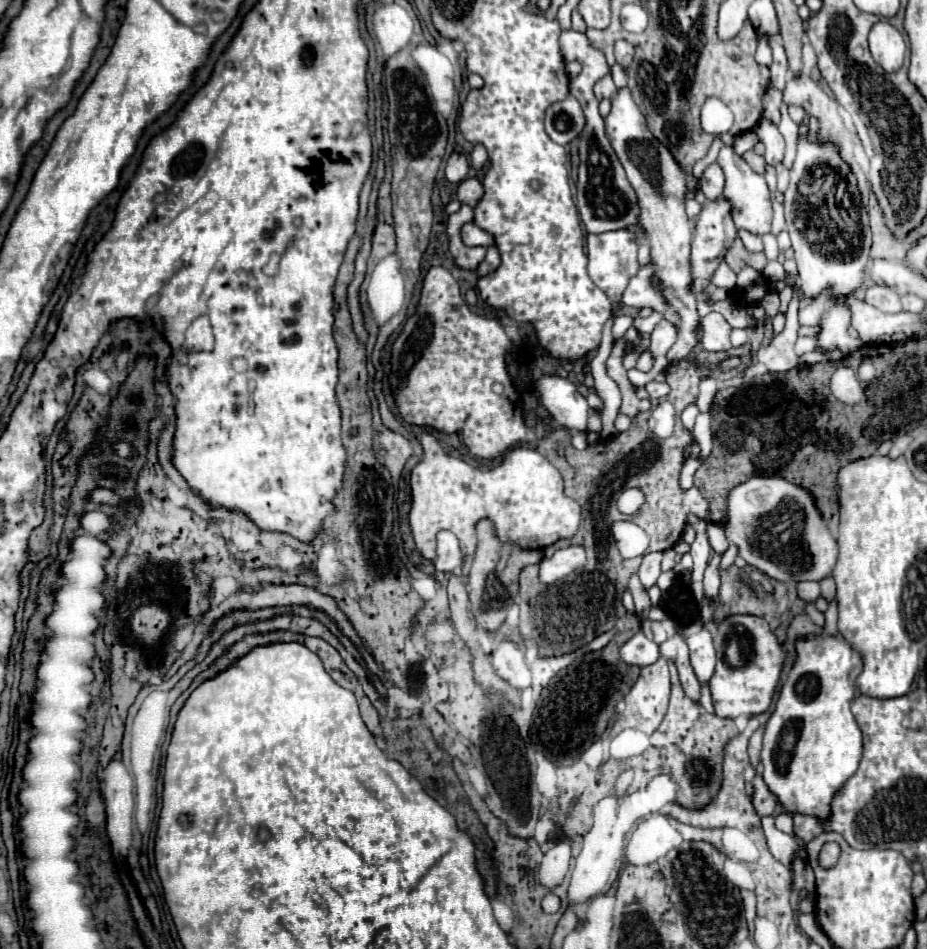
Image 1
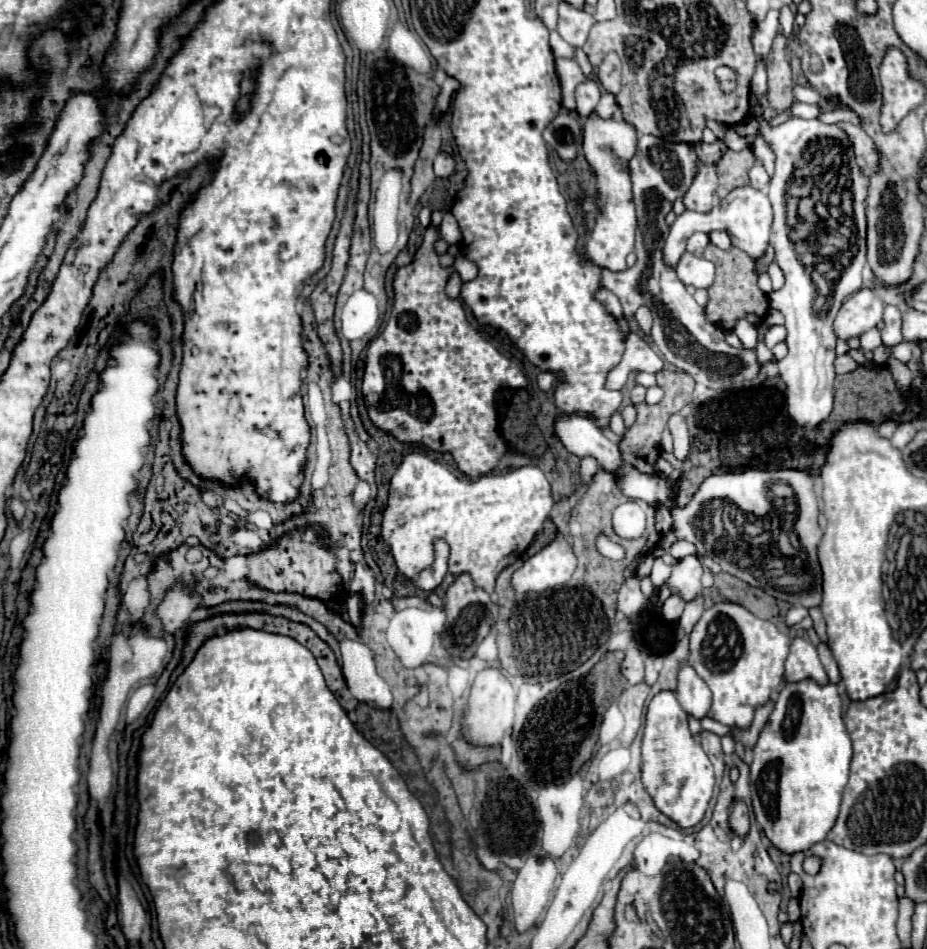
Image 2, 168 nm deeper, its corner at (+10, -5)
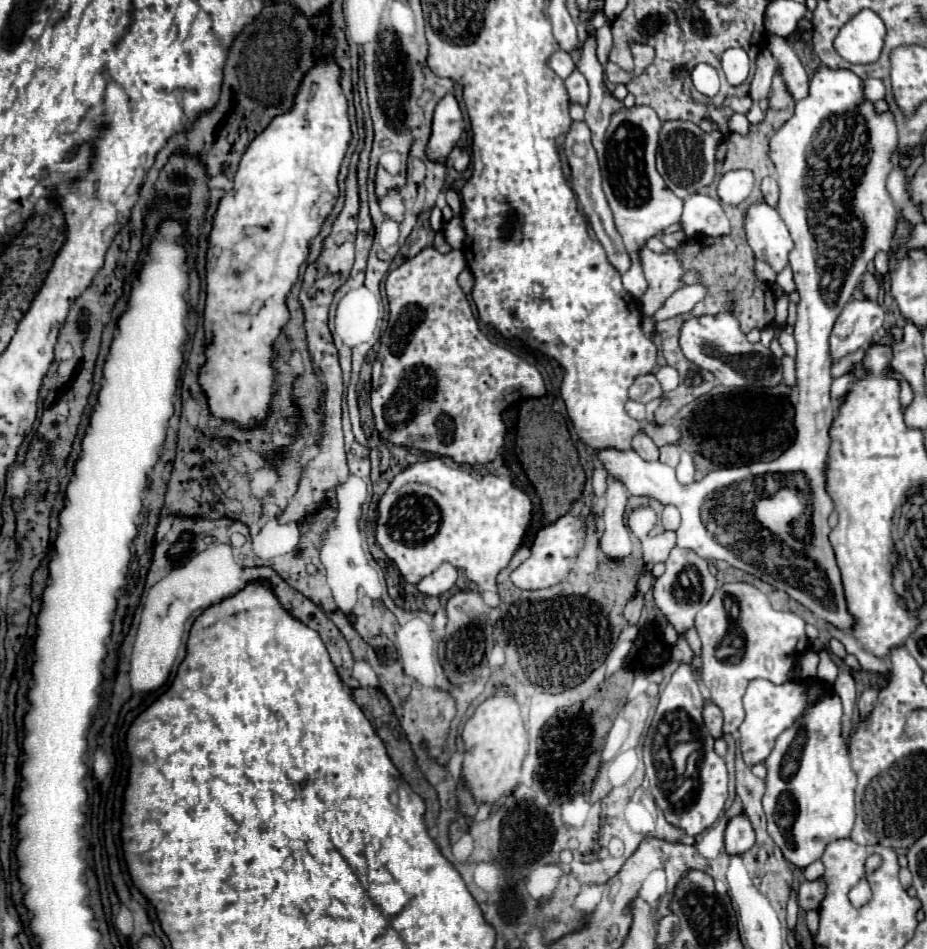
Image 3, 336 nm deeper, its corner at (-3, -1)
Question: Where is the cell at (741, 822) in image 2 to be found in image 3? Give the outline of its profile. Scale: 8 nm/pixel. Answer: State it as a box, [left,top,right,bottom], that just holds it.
[725,814,755,854]

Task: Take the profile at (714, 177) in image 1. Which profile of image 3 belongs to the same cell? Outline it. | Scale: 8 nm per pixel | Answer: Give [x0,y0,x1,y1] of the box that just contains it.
[681,194,731,236]

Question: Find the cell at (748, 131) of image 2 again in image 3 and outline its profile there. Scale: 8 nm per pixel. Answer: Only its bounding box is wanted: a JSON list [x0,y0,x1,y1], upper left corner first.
[729,114,749,136]

